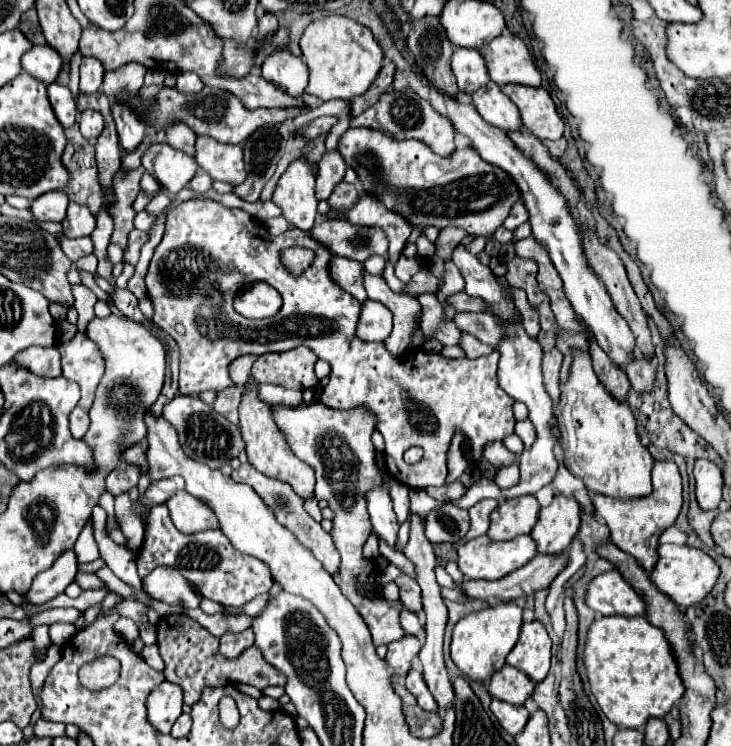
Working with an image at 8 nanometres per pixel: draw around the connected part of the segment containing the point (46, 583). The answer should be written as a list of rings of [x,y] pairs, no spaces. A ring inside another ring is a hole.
[[[67,551],[65,555],[61,555],[61,559],[57,559],[57,563],[53,563],[53,567],[49,567],[49,571],[41,571],[41,575],[33,579],[31,589],[25,593],[27,603],[43,605],[51,601],[53,597],[63,593],[69,583],[73,583],[75,573],[77,573],[75,553]]]

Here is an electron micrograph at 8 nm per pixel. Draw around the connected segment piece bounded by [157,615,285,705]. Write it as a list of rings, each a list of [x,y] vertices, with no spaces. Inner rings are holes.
[[[167,615],[157,623],[157,645],[159,653],[165,661],[165,679],[179,685],[183,689],[183,697],[187,705],[197,703],[203,687],[217,687],[227,683],[245,683],[263,691],[269,685],[285,685],[285,675],[281,675],[273,665],[269,665],[257,647],[249,647],[241,659],[229,663],[229,659],[221,659],[219,655],[219,639],[205,631],[197,621],[187,615]]]

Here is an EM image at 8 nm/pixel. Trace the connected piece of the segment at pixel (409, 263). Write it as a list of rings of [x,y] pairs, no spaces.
[[[401,255],[401,259],[399,259],[397,265],[395,265],[395,277],[397,277],[399,281],[403,281],[403,283],[407,283],[417,271],[419,271],[417,261],[415,261],[415,259],[407,259],[407,257],[403,257],[403,255]]]

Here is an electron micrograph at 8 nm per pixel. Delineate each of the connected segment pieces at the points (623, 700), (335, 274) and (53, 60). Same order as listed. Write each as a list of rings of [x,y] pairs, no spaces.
[[[643,615],[595,619],[587,631],[583,661],[591,693],[607,719],[617,727],[639,729],[649,717],[665,717],[685,691],[665,633],[645,623]]]
[[[333,259],[329,263],[329,273],[331,273],[331,279],[335,283],[339,283],[339,287],[343,291],[349,291],[355,299],[359,299],[359,303],[365,303],[367,301],[367,295],[365,295],[365,289],[363,289],[363,283],[361,283],[361,273],[363,273],[363,265],[357,263],[357,261],[345,261],[343,263],[337,263],[337,259]]]
[[[33,45],[23,57],[21,57],[23,69],[33,75],[35,79],[41,79],[43,83],[53,83],[59,77],[61,71],[61,57],[57,51],[49,45]]]

